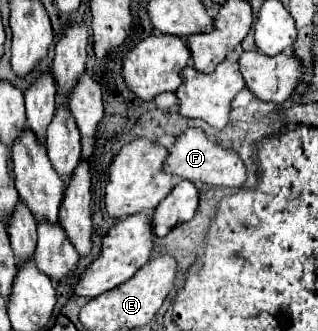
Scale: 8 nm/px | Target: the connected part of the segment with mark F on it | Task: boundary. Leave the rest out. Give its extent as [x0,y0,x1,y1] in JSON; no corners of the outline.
[164,129,246,187]

